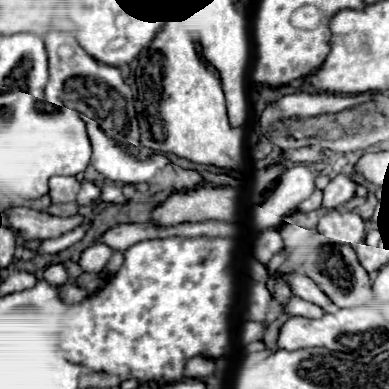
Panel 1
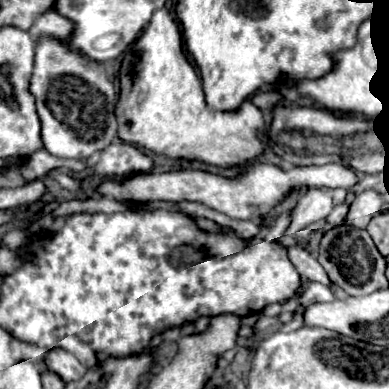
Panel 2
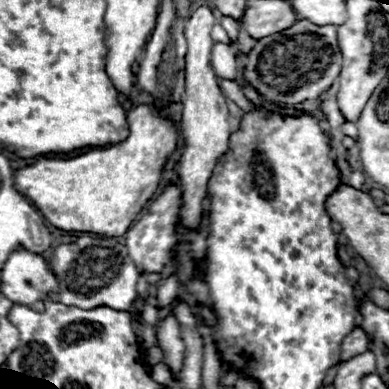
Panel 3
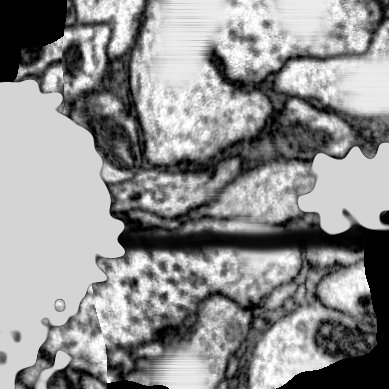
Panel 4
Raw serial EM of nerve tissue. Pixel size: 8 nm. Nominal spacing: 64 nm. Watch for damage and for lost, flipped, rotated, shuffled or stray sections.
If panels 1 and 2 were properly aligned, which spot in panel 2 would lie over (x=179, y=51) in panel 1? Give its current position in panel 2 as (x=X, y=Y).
(x=163, y=47)

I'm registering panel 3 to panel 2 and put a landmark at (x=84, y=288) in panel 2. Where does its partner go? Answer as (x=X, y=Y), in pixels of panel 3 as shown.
(x=286, y=299)

